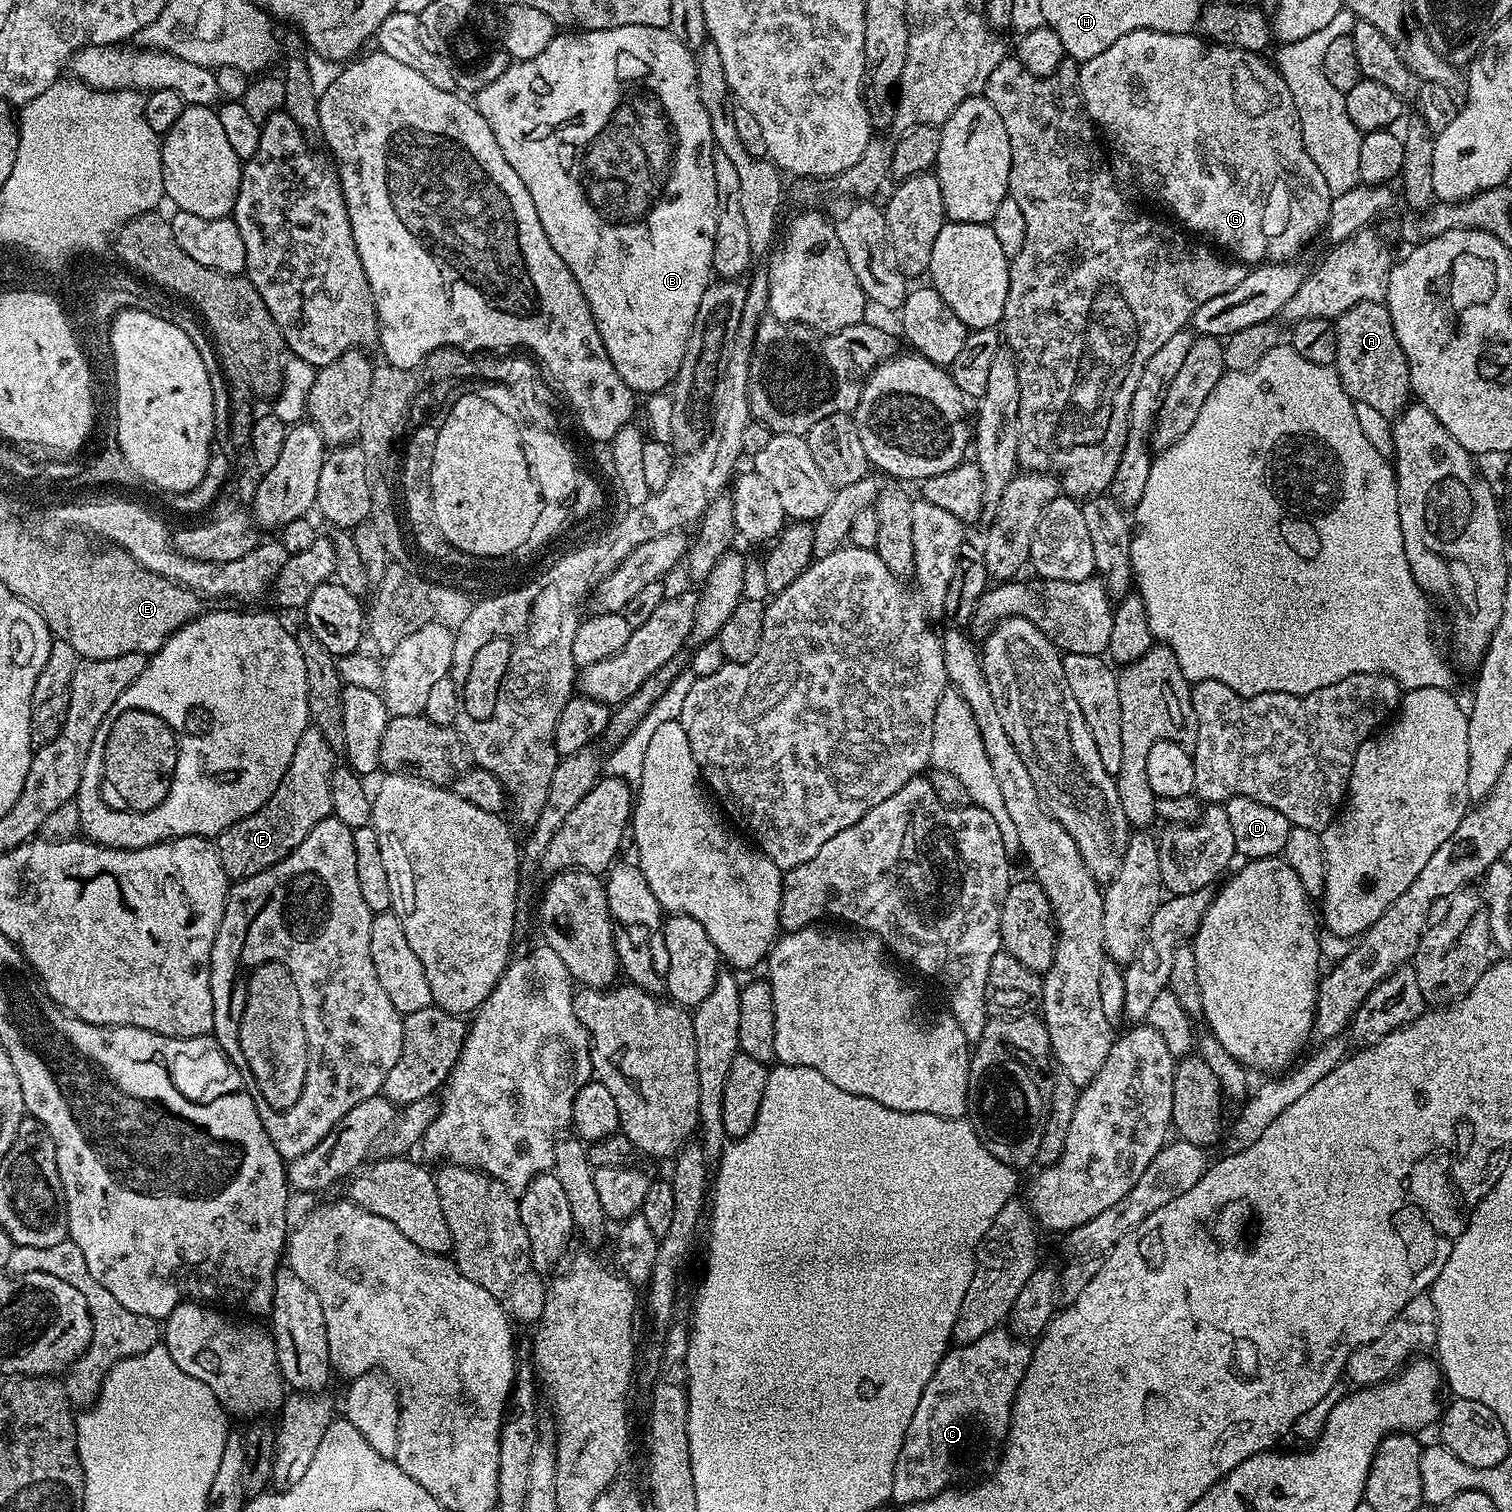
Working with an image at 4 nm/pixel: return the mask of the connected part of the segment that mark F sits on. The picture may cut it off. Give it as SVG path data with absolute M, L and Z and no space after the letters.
M308 727L298 738L298 746L294 746L294 758L282 774L282 782L278 782L278 790L254 810L246 818L234 822L219 836L215 837L216 853L224 867L229 881L245 880L270 866L274 866L282 858L295 850L327 816L332 815L330 802L330 778L333 768L337 767L338 756L333 752L330 742L322 738L316 728Z

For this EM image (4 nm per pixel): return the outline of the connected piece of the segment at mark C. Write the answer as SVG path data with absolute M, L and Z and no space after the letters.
M998 1327L993 1332L982 1334L969 1344L949 1347L938 1362L922 1398L918 1398L918 1410L910 1418L898 1462L894 1466L892 1500L896 1504L913 1504L916 1500L930 1500L945 1491L955 1480L964 1480L975 1468L995 1465L1002 1455L1008 1439L1008 1427L1012 1417L1012 1403L1018 1386L1032 1361L1032 1348L1023 1339Z

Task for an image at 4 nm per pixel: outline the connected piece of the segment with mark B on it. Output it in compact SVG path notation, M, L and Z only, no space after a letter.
M618 26L597 32L572 30L567 34L557 34L550 46L542 50L542 54L534 54L534 58L529 60L512 62L504 74L474 96L476 109L482 118L486 118L490 130L494 130L494 138L498 138L502 154L506 154L506 162L514 166L526 190L530 190L534 210L538 210L538 218L542 222L542 230L546 230L546 238L550 238L550 246L554 246L556 256L562 258L570 274L574 274L594 314L602 346L606 346L606 354L614 370L618 370L622 382L626 382L626 386L636 394L663 393L676 379L678 368L686 363L684 355L688 352L688 340L693 339L692 327L702 294L710 286L711 280L708 279L714 276L712 255L718 206L712 161L714 143L710 118L698 94L696 62L694 52L668 28Z

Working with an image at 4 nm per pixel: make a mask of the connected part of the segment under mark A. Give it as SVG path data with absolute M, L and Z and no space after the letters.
M1380 300L1358 302L1335 317L1336 363L1338 378L1355 403L1366 403L1386 417L1395 418L1410 403L1410 374L1402 346L1394 334L1387 307Z

